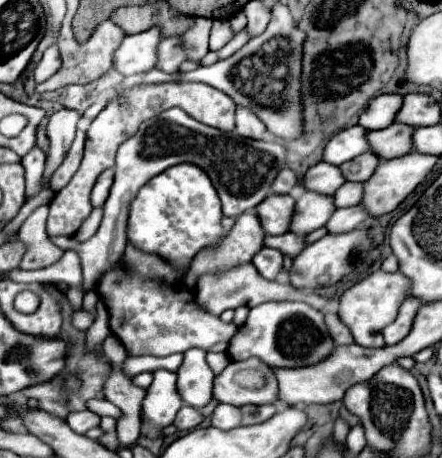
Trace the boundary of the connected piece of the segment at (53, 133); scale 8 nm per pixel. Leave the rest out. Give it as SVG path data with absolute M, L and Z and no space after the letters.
M62 108L48 118L46 130L48 130L48 140L50 140L50 152L46 158L46 170L44 170L42 182L48 182L48 178L62 164L66 152L70 150L74 134L76 134L78 118L80 118L80 112L70 110L70 108Z

